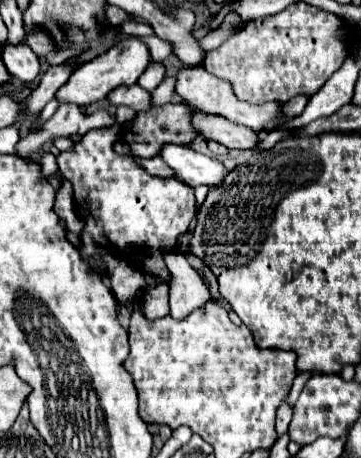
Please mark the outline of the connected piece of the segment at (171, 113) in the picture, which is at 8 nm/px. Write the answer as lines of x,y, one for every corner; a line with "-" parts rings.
167,103
167,105
155,107
145,113
137,113
133,121
121,125
121,139
129,145
133,157
151,159
151,157
159,155
163,145
167,145
167,143
189,147
199,137
197,129
191,123
191,117
193,117
191,107
187,107
183,103

